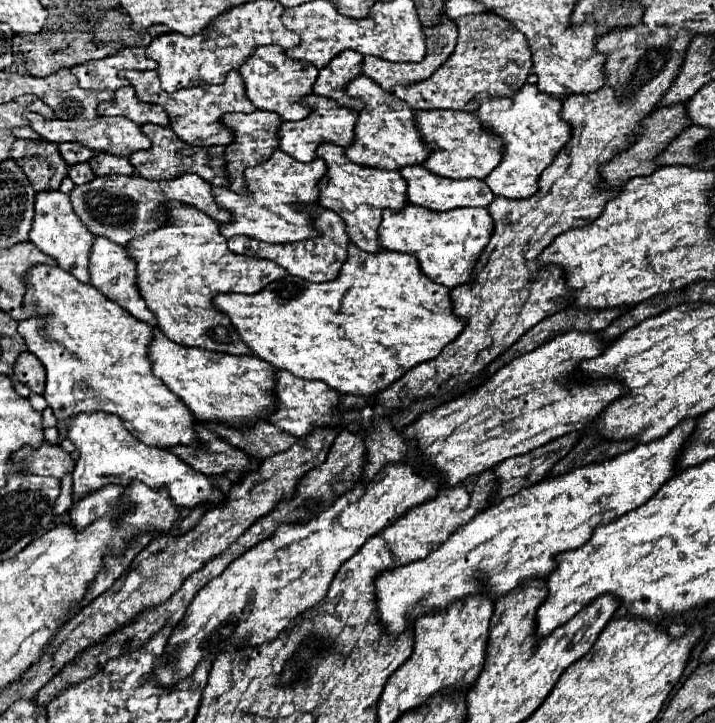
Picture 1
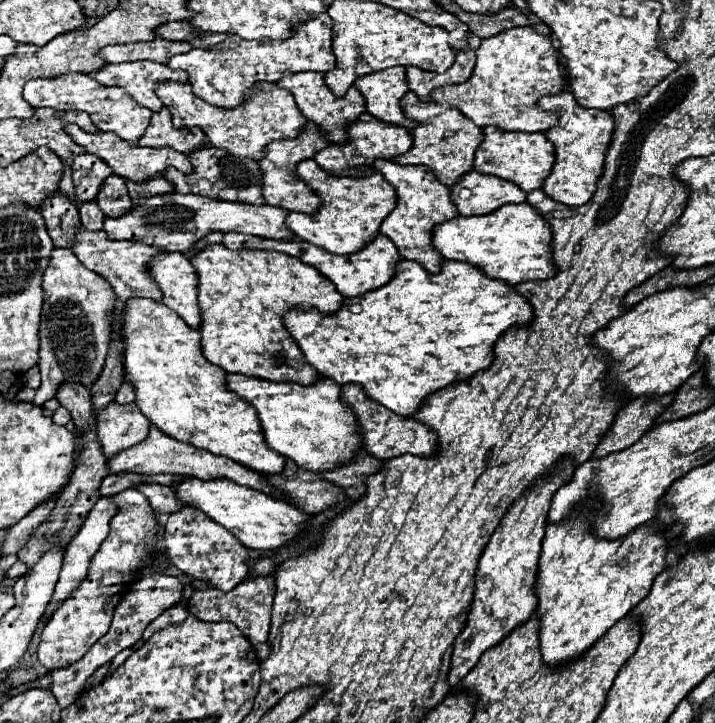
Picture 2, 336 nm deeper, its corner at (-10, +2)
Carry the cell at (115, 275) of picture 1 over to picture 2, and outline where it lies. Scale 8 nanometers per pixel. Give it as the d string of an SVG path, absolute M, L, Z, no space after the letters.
M180 252L156 254L148 262L148 274L158 288L162 288L162 302L172 308L190 328L198 328L198 282L188 258Z

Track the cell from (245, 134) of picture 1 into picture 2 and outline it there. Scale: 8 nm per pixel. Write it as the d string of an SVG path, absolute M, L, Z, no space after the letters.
M306 122L306 126L302 128L302 132L296 138L288 138L288 140L274 140L266 146L264 158L258 160L260 164L260 174L262 174L262 196L268 204L272 206L280 206L284 210L294 210L294 212L314 212L320 204L320 198L298 178L296 174L296 164L300 160L312 158L318 150L322 150L324 146L328 146L326 138L322 138L320 130L316 128L316 124Z

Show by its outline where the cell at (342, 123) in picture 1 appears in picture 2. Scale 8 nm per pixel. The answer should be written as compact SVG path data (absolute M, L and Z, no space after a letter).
M364 112L362 116L358 116L348 128L346 128L346 134L348 134L348 142L346 144L328 144L324 150L320 150L314 160L320 168L324 168L326 172L336 172L336 174L346 174L348 168L352 166L362 166L362 164L372 164L372 160L376 158L394 158L398 154L404 154L408 152L408 148L412 146L412 138L410 138L410 132L402 126L390 126L382 120L376 120L372 114Z

